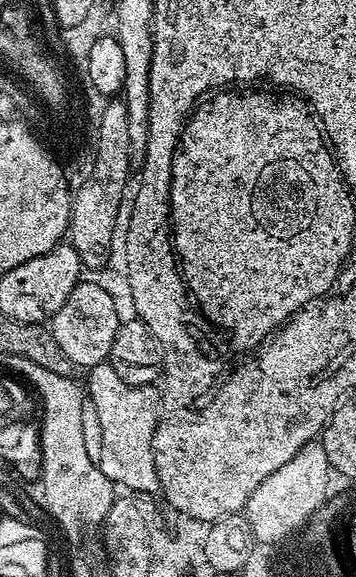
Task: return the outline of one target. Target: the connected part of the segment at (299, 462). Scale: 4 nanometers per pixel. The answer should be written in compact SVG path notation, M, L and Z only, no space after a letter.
M319 441L305 444L293 461L285 461L277 473L265 477L265 481L253 489L253 497L249 497L245 508L256 544L274 545L306 528L329 499L327 490L331 487L331 478L331 462Z

